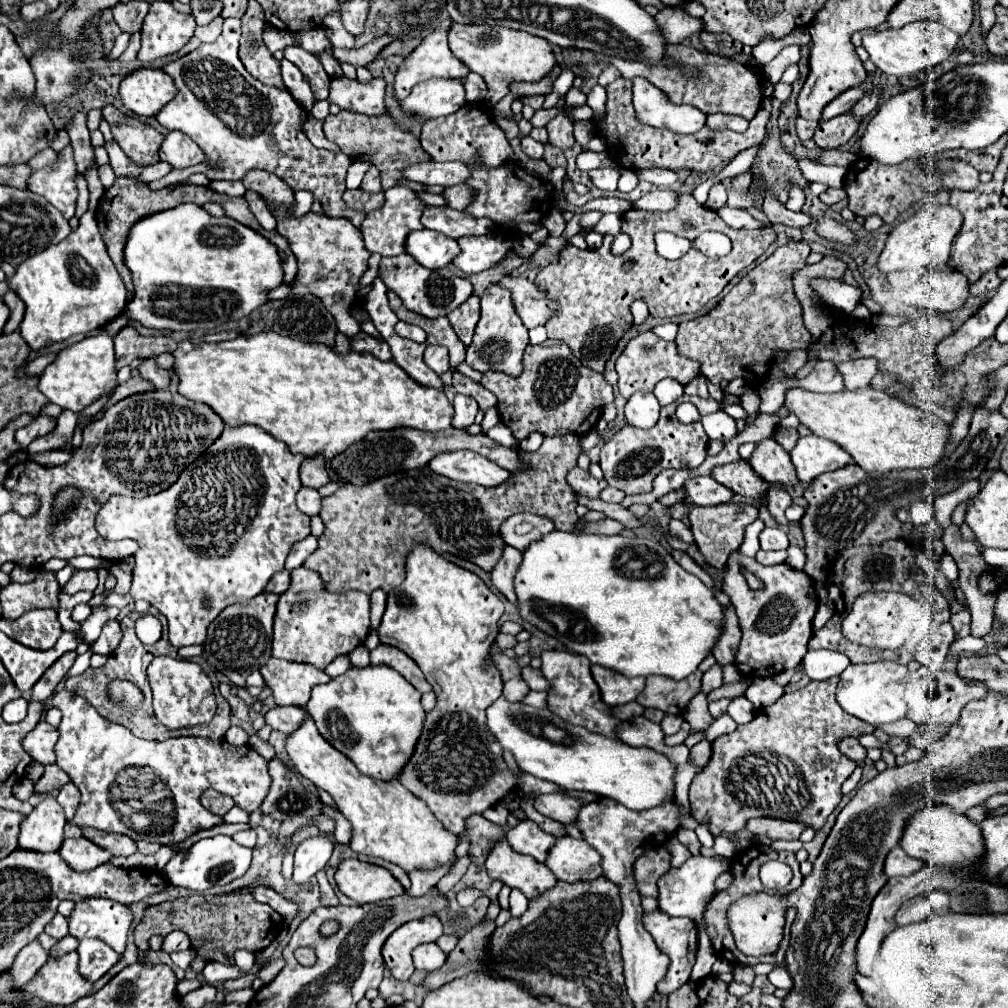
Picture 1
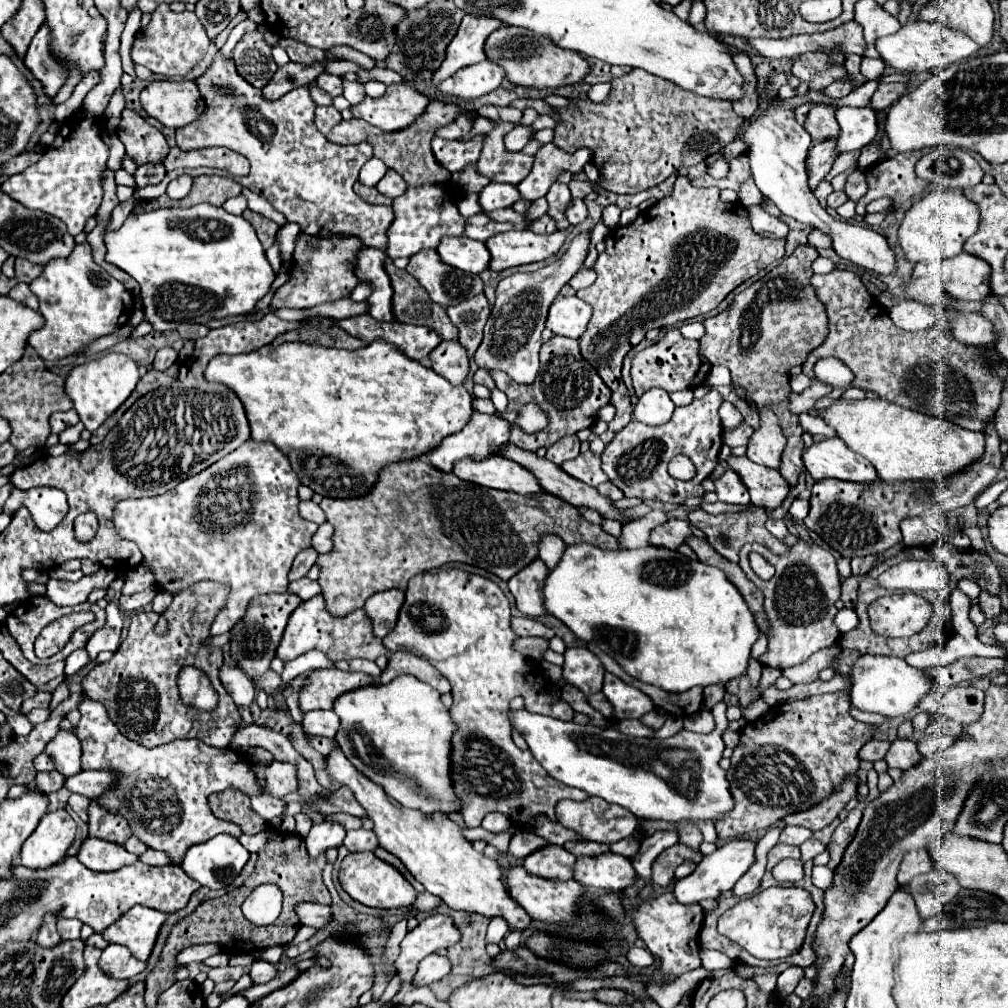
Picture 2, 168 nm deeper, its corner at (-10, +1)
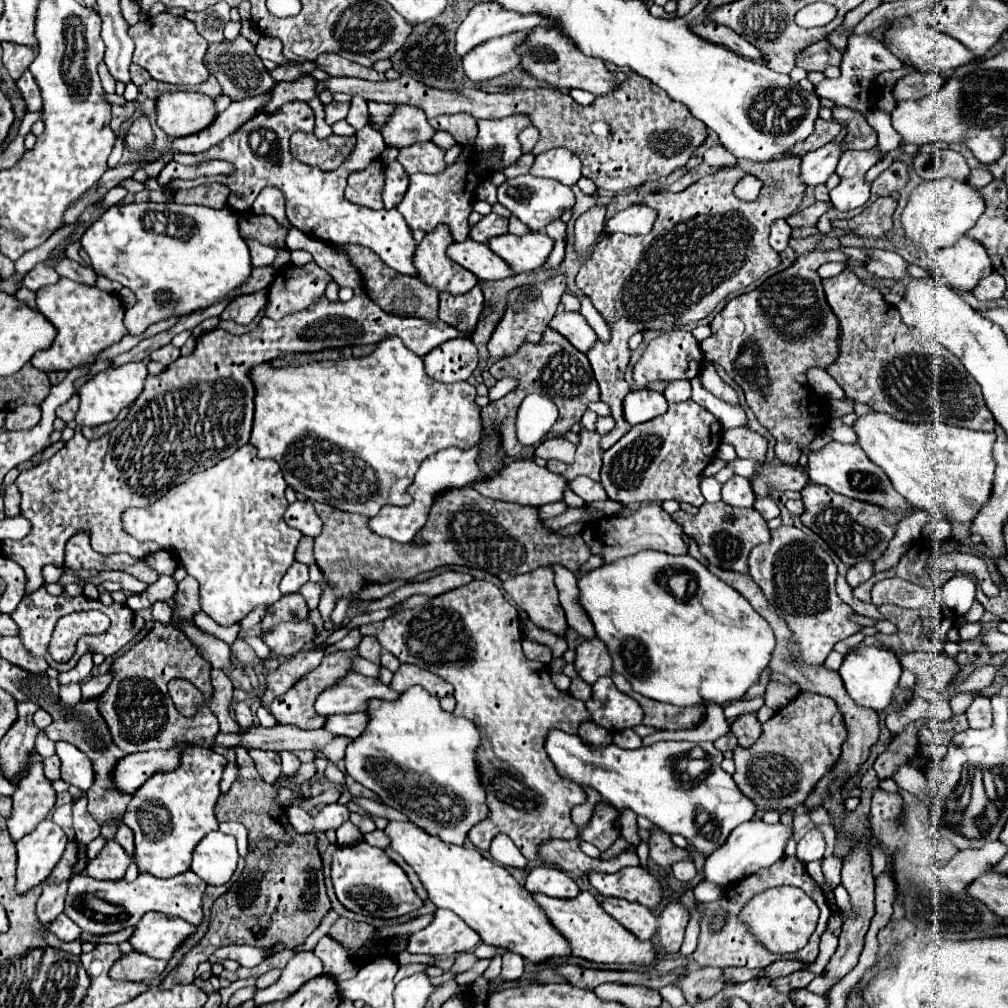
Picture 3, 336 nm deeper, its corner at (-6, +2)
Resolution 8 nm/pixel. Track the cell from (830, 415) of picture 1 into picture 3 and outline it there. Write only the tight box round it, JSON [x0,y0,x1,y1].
[852,412,994,522]

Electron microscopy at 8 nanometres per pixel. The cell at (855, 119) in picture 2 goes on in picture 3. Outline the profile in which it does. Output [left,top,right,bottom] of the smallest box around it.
[802,140,844,186]

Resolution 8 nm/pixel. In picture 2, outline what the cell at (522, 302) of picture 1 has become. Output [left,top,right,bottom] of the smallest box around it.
[546,295,592,339]

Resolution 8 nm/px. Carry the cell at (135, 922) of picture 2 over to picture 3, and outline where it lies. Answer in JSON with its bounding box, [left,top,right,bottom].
[128,912,196,960]

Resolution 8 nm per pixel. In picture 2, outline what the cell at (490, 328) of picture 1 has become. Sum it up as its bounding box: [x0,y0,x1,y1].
[474,229,592,383]

